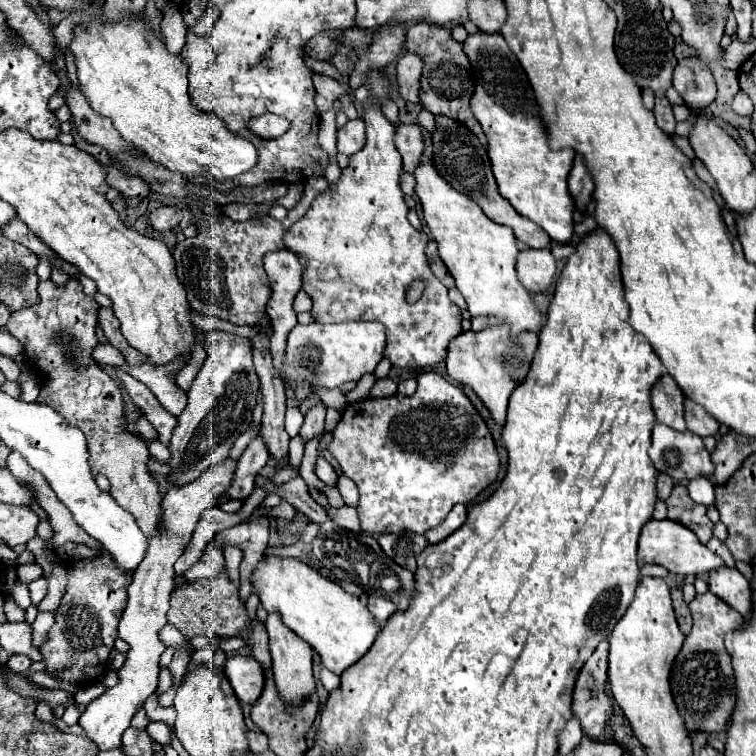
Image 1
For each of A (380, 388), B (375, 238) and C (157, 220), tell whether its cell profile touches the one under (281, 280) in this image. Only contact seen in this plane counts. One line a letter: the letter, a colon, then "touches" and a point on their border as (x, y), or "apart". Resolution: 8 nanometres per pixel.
A: apart
B: touches (299, 263)
C: apart

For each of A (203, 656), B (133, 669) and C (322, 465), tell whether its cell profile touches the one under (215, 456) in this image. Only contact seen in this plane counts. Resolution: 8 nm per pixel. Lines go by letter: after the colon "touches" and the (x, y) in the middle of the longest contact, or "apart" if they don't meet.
A: apart
B: touches (201, 474)
C: apart

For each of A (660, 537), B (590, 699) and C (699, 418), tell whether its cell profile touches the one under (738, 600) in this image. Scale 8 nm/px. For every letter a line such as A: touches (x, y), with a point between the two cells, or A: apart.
A: touches (714, 569)
B: apart
C: apart

